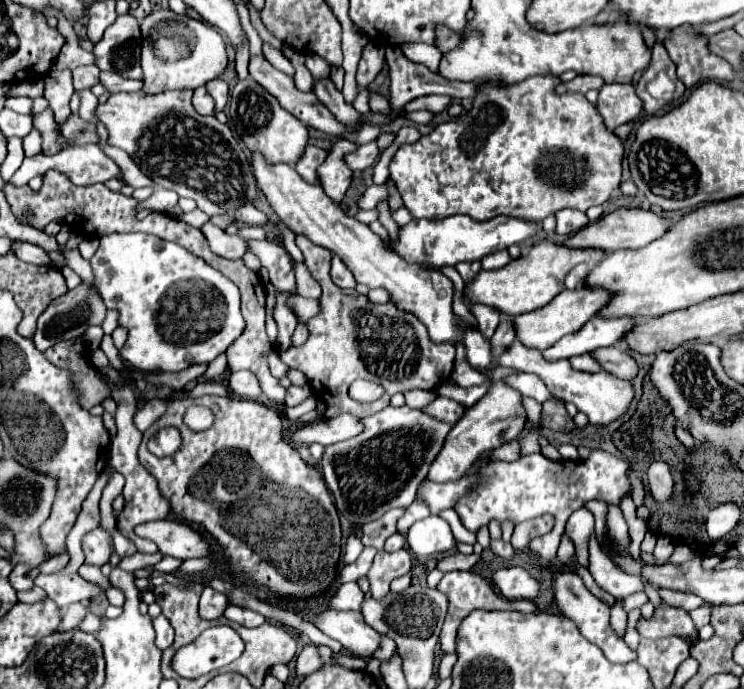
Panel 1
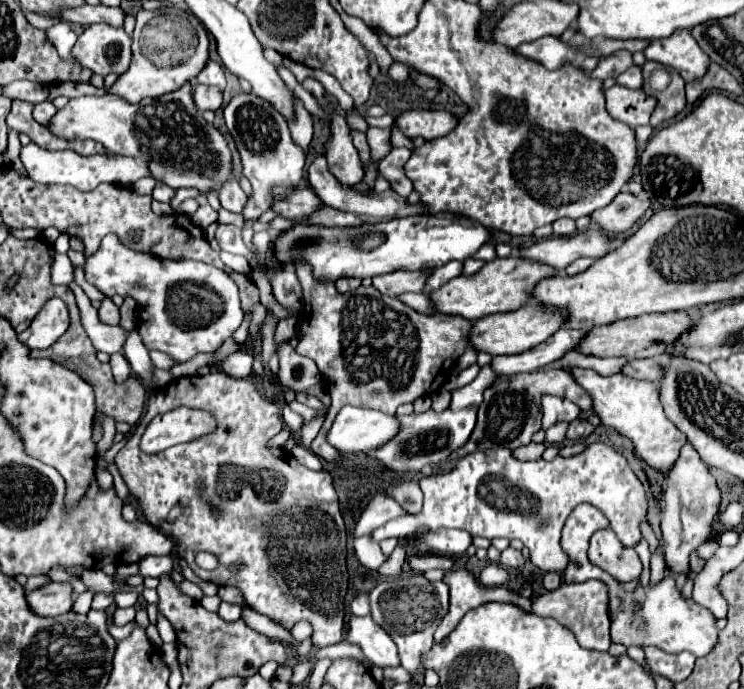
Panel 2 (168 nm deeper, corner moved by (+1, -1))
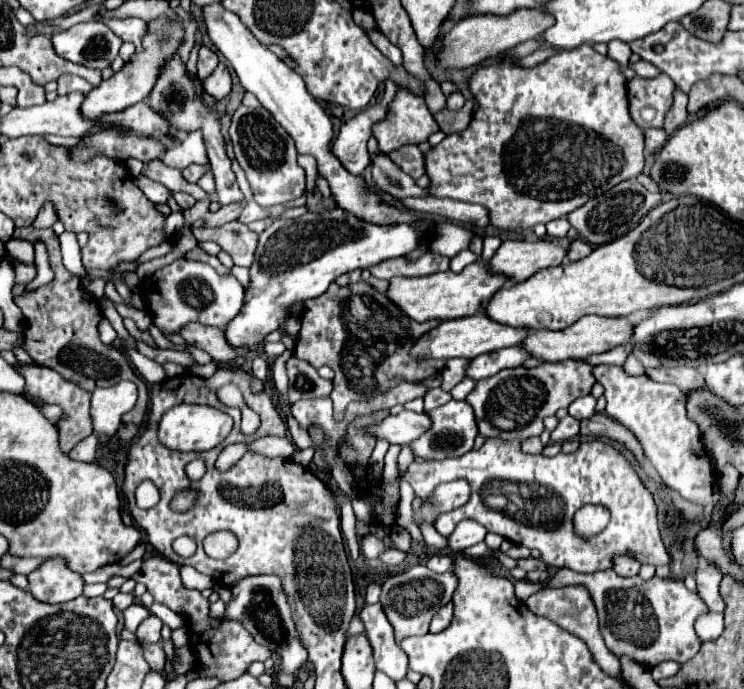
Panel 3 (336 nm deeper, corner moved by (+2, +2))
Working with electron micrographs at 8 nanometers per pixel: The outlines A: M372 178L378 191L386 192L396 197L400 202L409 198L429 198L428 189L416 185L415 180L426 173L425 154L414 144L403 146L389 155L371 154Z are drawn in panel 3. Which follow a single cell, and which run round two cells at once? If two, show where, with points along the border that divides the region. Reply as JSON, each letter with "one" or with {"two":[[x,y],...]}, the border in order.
{"A":{"two":[[389,155],[406,173],[415,179]]}}

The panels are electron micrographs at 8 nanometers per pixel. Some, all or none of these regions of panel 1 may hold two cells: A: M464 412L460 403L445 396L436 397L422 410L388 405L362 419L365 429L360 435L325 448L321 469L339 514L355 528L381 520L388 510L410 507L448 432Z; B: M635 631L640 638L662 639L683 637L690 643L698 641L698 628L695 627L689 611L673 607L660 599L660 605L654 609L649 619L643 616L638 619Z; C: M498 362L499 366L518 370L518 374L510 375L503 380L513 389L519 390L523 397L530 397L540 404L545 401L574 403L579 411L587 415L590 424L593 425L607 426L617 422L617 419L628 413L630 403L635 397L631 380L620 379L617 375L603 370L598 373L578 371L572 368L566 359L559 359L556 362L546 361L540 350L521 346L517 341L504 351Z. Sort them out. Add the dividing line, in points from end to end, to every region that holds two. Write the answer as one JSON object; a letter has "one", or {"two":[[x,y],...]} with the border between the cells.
{"A":{"two":[[422,410],[437,419],[454,424]]},"B":"one","C":{"two":[[519,372],[535,374],[553,395],[558,396],[563,401]]}}

